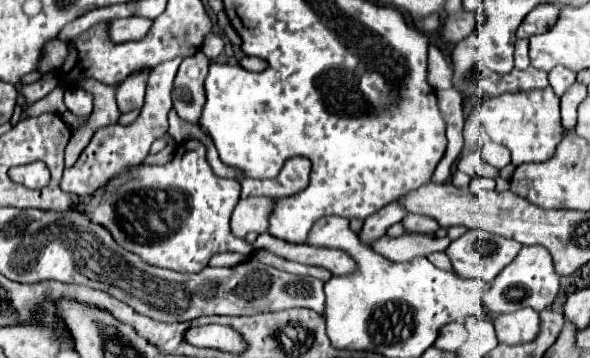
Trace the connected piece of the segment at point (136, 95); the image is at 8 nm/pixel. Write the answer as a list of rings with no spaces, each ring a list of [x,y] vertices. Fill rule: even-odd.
[[[139,70],[137,74],[131,74],[127,80],[121,82],[117,90],[117,104],[119,104],[121,114],[143,106],[147,76],[149,76],[149,70]]]

